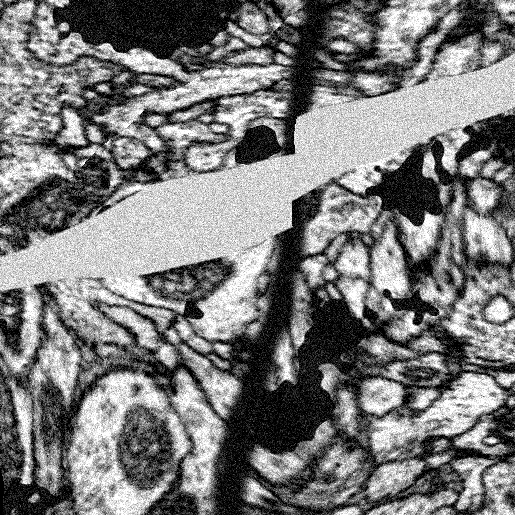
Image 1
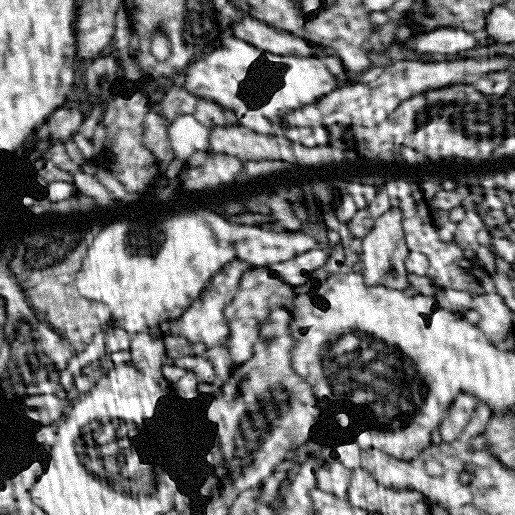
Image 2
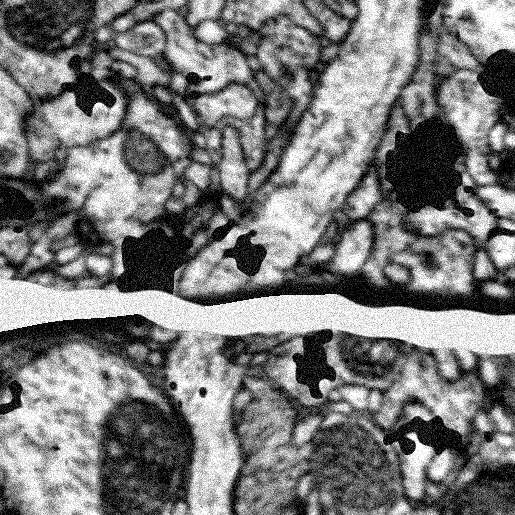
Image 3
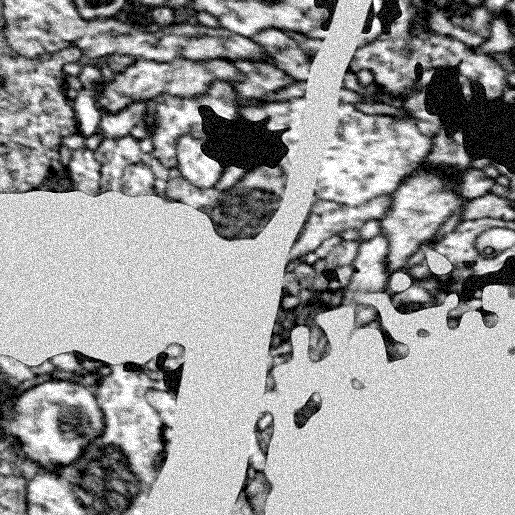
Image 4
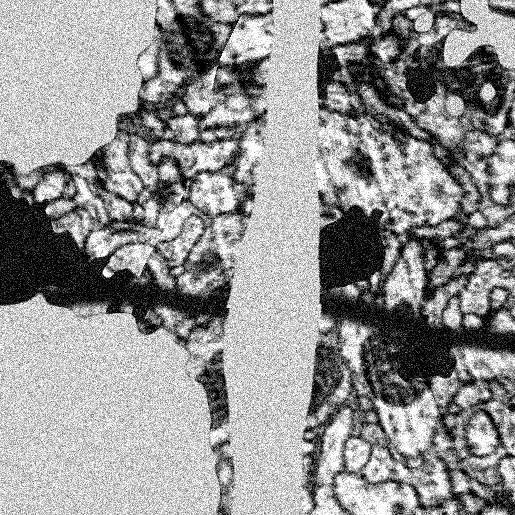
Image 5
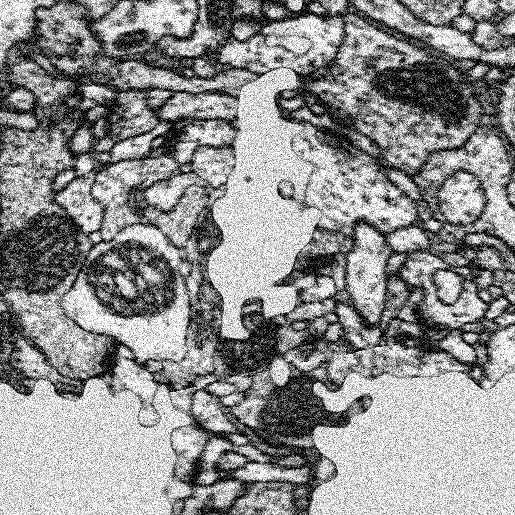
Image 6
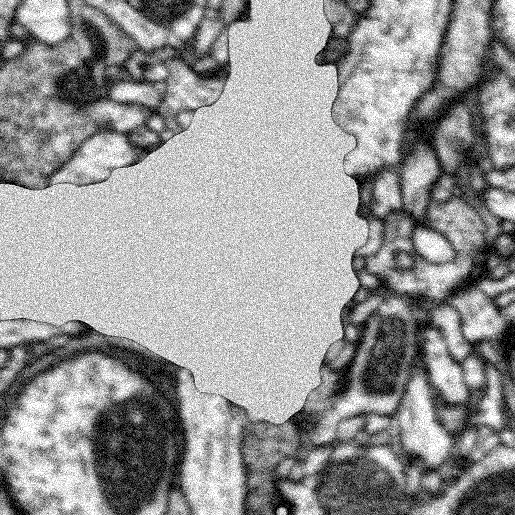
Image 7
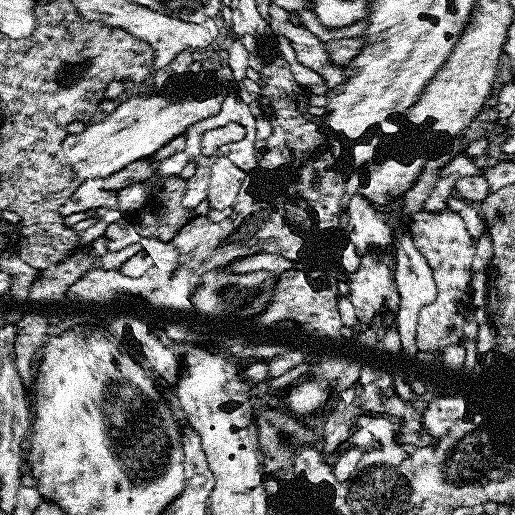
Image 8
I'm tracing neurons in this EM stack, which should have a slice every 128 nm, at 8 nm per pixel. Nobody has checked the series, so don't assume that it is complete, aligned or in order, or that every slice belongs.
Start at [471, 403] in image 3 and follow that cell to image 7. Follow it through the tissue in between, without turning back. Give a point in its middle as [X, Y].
[454, 421]

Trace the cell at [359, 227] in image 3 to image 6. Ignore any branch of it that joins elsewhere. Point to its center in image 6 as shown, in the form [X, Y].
[325, 287]

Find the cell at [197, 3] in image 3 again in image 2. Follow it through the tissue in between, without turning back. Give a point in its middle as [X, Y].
[261, 36]

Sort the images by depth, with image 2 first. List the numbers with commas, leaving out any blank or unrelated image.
2, 5, 6, 4, 1, 8, 7, 3

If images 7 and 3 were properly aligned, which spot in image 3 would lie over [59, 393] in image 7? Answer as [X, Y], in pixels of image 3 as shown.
[50, 392]

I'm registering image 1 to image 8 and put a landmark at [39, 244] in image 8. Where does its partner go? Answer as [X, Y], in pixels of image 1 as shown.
[9, 180]

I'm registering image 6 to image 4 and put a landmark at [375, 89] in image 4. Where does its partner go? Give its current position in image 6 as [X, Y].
[331, 110]

